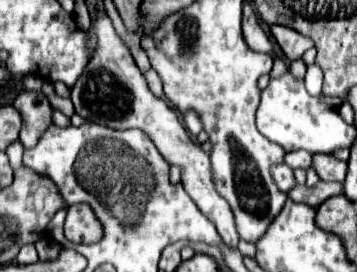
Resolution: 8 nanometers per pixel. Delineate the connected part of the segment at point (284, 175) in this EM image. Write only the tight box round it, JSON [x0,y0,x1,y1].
[272,163,296,193]

